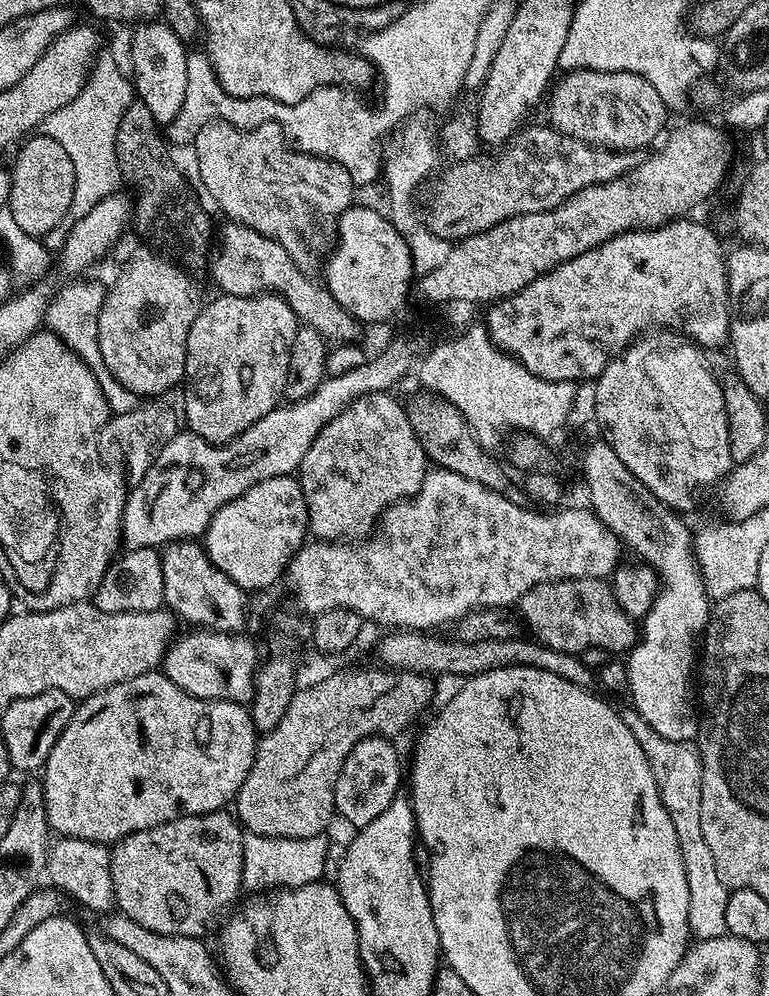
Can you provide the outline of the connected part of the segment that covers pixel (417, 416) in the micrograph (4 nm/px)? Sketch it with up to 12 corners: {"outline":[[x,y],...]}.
{"outline":[[435,394],[407,401],[429,461],[527,505],[513,473],[460,409]]}

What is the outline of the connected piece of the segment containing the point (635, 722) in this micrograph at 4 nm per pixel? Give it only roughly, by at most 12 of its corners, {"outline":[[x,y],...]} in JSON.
{"outline":[[628,706],[690,886],[688,931],[728,935],[730,889],[702,834],[702,758]]}

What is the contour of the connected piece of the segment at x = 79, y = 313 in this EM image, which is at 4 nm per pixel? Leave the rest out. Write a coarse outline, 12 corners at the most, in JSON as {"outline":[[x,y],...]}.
{"outline":[[76,281],[49,303],[47,331],[88,363],[109,413],[138,397],[100,353],[98,314],[105,285]]}

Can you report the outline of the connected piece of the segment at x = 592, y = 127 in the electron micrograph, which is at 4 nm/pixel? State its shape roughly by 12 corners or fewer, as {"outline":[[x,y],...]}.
{"outline":[[568,70],[547,93],[547,123],[631,152],[669,105],[633,72]]}

